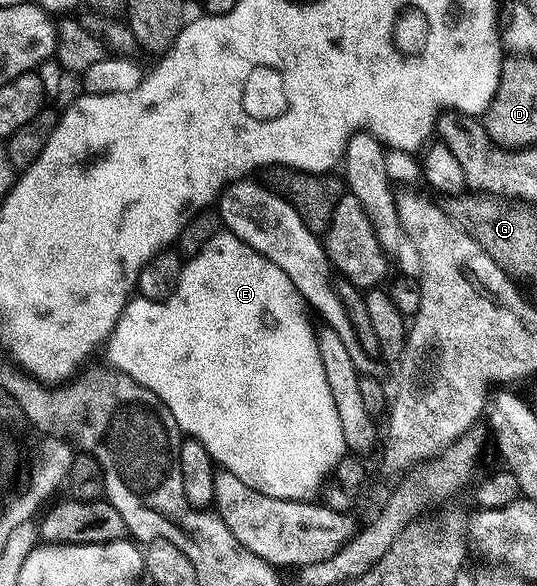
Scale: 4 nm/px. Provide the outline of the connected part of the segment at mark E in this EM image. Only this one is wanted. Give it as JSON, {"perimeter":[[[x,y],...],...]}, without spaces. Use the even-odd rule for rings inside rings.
{"perimeter":[[[219,231],[215,237],[208,239],[208,243],[204,243],[204,247],[195,257],[189,258],[183,264],[180,283],[174,294],[166,301],[131,299],[126,302],[105,349],[107,348],[107,355],[114,360],[111,361],[113,366],[151,389],[170,408],[183,434],[187,438],[199,441],[219,466],[229,470],[230,473],[235,473],[244,483],[248,483],[248,487],[264,495],[289,501],[304,501],[313,498],[312,495],[318,488],[318,492],[323,488],[324,482],[348,453],[344,431],[340,425],[340,415],[322,362],[320,337],[317,332],[314,334],[314,325],[310,322],[309,316],[311,317],[308,306],[288,274],[272,259],[254,250],[234,233]]]}

